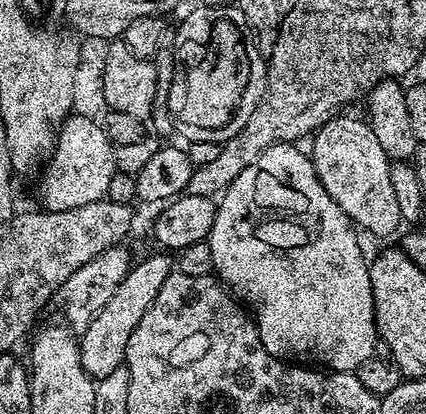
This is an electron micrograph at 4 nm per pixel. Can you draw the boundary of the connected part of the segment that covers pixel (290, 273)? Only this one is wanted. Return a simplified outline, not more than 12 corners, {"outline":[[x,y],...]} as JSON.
{"outline":[[301,146],[221,192],[214,271],[268,353],[376,354],[368,259]]}

